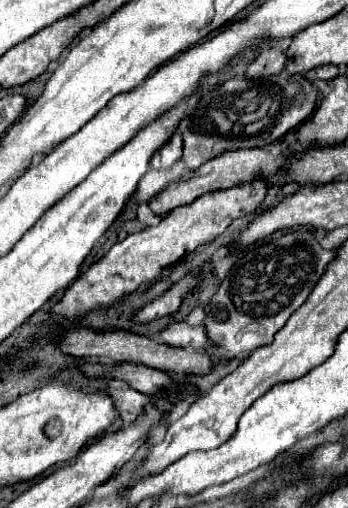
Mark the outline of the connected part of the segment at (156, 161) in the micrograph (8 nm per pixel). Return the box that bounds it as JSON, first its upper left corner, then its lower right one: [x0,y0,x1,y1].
[151,134,183,170]

